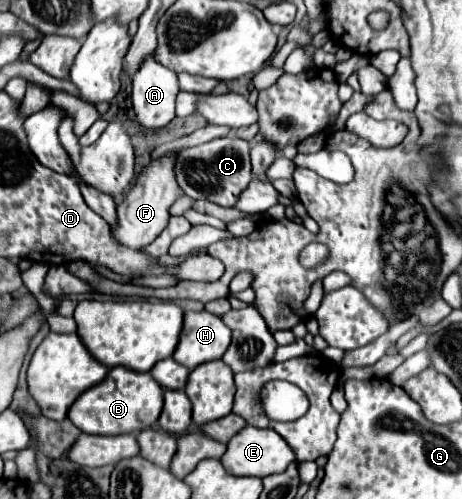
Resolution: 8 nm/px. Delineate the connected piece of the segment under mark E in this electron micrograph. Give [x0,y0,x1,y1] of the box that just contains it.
[221,425,295,479]

